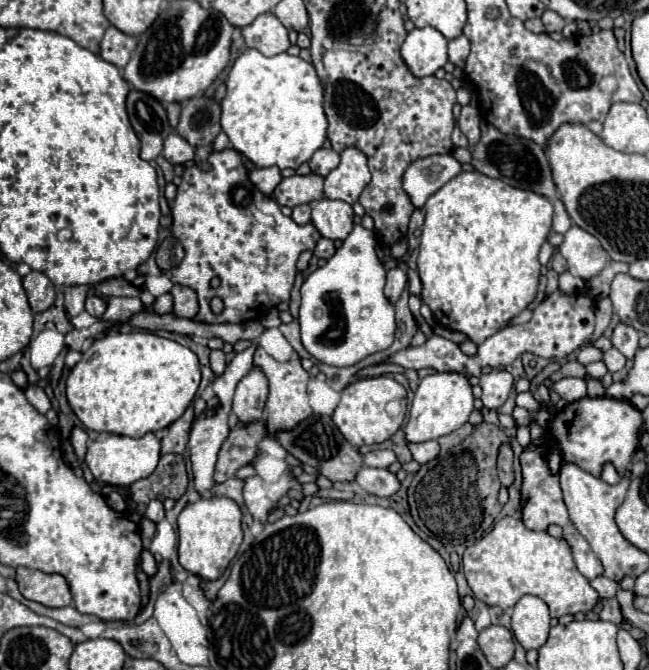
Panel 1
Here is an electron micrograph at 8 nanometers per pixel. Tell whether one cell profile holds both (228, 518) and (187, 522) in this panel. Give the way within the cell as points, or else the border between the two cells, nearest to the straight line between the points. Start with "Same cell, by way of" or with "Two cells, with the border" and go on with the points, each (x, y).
Same cell, by way of (208, 509)

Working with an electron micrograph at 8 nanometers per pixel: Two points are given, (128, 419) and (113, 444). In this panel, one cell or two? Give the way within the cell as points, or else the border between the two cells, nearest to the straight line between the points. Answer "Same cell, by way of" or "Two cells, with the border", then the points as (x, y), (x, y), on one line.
Two cells, with the border (106, 434), (116, 434), (123, 435), (126, 437), (140, 438), (146, 435), (146, 433), (154, 432)

